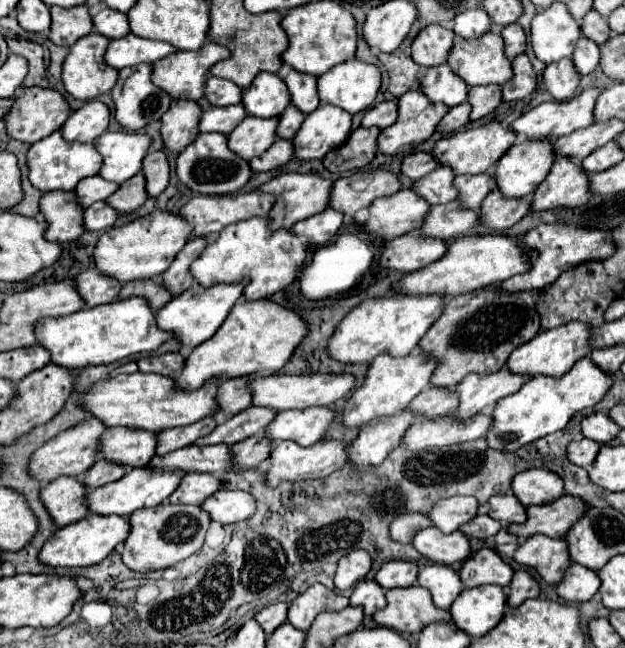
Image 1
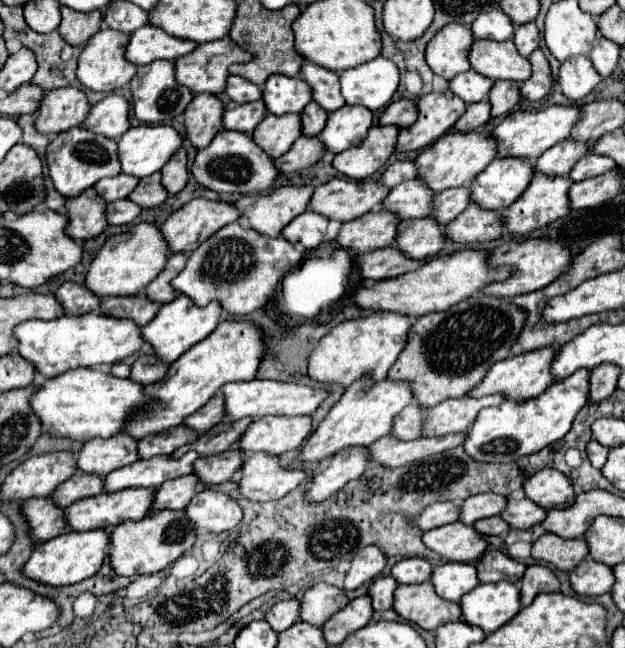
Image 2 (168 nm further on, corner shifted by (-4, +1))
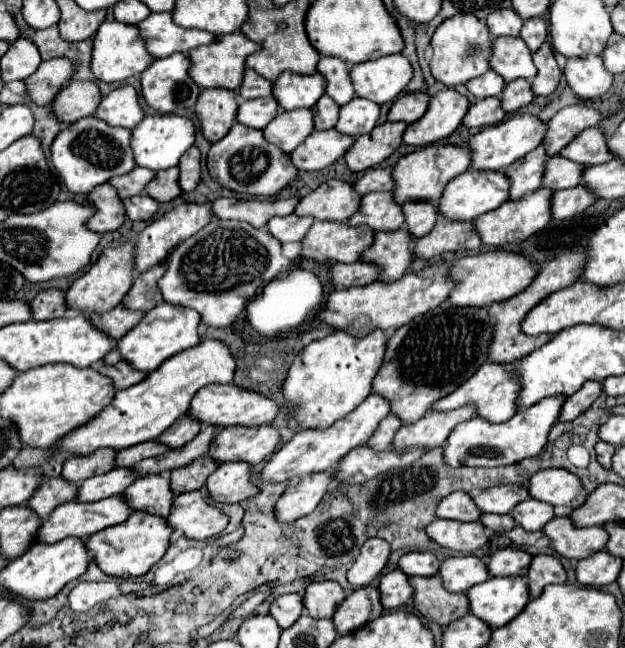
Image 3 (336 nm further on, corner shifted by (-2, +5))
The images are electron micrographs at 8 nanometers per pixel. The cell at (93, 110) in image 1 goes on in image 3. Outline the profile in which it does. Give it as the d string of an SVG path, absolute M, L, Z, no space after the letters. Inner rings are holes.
M119 86L103 96L101 104L97 106L95 118L107 122L109 126L123 126L135 128L143 118L143 110L139 106L139 96L133 86Z

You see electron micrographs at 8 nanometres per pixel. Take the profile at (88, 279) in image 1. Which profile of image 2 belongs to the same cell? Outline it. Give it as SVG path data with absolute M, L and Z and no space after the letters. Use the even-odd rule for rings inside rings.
M73 282L61 284L53 296L63 306L63 312L71 314L71 316L95 312L95 310L99 310L99 302L101 302L101 298L97 298L95 294L85 290L85 286L79 286Z

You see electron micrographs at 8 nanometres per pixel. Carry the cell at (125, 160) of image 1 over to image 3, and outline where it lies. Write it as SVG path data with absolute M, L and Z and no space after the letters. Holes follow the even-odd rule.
M155 114L145 116L131 134L131 150L135 154L135 164L149 168L149 170L165 170L177 166L179 158L187 148L195 142L195 126L189 118L175 116L175 114Z

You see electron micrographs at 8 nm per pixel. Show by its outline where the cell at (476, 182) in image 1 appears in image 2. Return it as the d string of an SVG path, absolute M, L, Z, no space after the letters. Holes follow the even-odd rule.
M453 188L453 190L443 190L441 194L433 196L433 214L437 224L447 226L453 218L457 218L469 204L469 188Z

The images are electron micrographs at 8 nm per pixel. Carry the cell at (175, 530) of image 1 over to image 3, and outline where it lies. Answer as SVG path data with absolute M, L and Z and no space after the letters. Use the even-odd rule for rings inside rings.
M131 512L129 520L93 534L87 540L87 550L93 552L93 560L109 576L115 578L143 576L151 570L153 564L157 564L165 556L171 534L173 530L171 526L167 526L167 520L163 516L155 516L147 512Z

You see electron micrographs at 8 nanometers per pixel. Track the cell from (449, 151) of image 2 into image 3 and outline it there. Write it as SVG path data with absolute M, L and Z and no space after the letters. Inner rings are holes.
M429 144L425 148L419 148L411 154L405 154L395 164L395 198L403 204L409 200L431 200L439 202L443 188L451 178L463 174L471 164L471 154L467 154L465 146L453 146L453 144Z

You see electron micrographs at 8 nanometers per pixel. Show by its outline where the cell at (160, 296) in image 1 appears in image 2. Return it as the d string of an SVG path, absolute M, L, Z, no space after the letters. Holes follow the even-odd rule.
M129 296L129 298L103 298L101 300L101 314L113 318L129 318L137 322L137 326L145 326L157 314L159 306L149 302L145 296Z

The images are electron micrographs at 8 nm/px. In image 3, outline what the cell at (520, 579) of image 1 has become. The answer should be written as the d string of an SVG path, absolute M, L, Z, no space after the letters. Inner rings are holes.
M535 556L529 566L527 578L529 578L529 594L531 598L537 598L545 586L563 584L567 580L567 574L555 556Z

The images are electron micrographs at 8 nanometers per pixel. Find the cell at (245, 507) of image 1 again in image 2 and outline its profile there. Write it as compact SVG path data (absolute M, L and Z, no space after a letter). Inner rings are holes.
M211 488L195 494L185 506L185 514L195 528L205 528L213 534L235 528L243 518L243 512L235 500Z

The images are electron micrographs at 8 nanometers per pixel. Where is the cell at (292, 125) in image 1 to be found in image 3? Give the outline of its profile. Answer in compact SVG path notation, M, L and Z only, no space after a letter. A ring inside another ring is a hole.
M321 96L319 102L313 106L313 120L315 120L315 130L329 130L335 126L339 118L339 106L329 96Z

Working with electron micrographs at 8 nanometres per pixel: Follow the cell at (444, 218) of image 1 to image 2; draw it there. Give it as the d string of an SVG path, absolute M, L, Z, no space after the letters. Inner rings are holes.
M429 218L417 222L401 222L397 226L395 246L411 260L427 260L437 256L445 246L443 226L433 226Z

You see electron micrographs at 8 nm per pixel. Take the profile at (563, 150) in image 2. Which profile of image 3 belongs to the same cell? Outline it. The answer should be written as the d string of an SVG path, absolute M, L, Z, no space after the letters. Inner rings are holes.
M541 144L539 148L535 148L531 154L527 154L525 158L521 158L519 162L507 166L505 174L511 180L511 198L517 200L533 190L537 190L543 184L543 166L547 166L547 150Z

